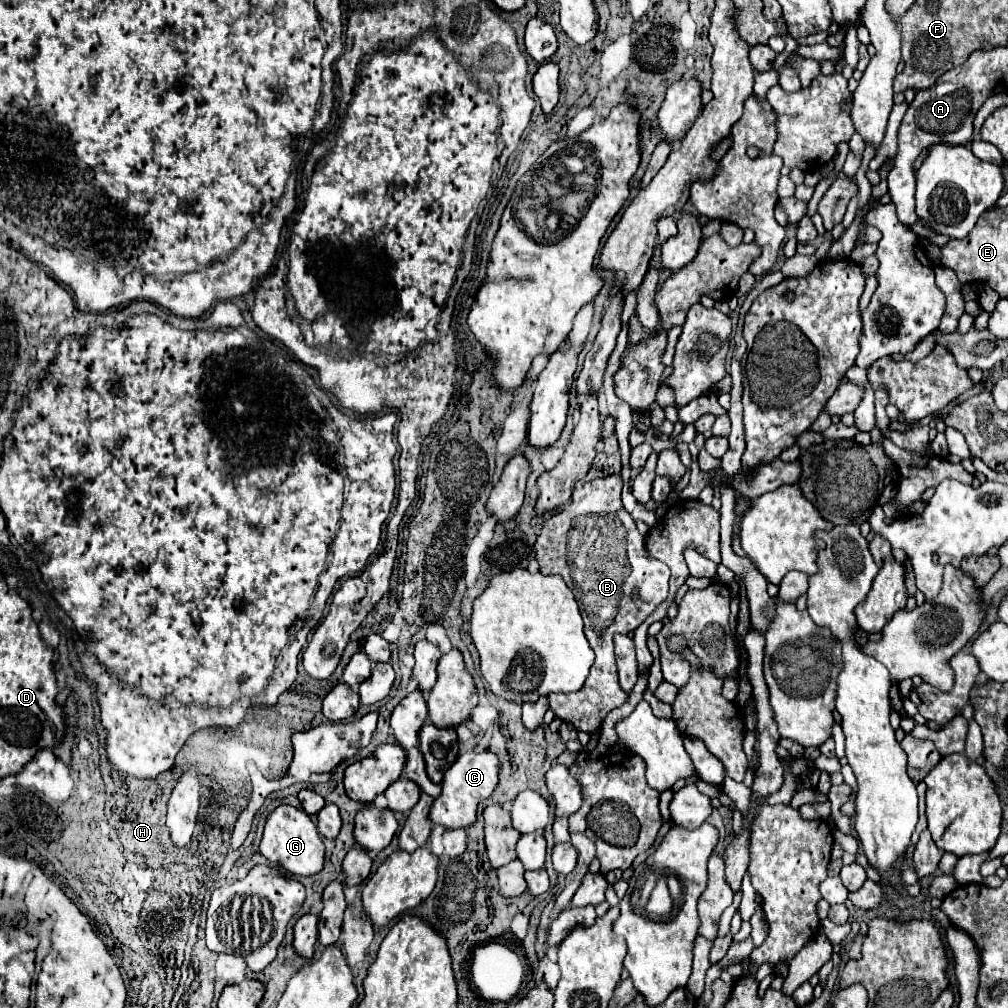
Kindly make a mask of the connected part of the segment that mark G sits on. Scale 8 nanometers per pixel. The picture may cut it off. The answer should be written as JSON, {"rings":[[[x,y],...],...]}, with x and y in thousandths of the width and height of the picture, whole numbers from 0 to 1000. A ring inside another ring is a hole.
{"rings":[[[277,799],[265,811],[257,844],[269,856],[279,858],[287,866],[293,866],[293,868],[313,868],[313,866],[316,866],[320,862],[320,848],[322,848],[320,834],[318,834],[316,826],[314,826],[313,816],[309,814],[309,811],[297,801]]]}

